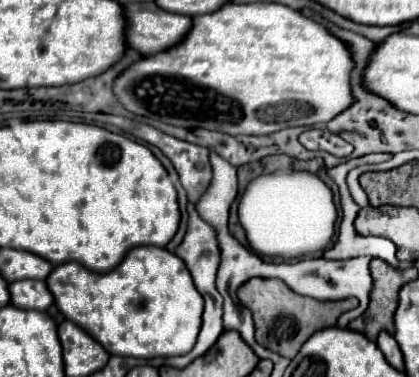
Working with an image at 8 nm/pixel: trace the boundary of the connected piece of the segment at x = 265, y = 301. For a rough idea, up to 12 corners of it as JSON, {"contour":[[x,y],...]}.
{"contour":[[283,280],[239,288],[257,344],[285,358],[359,304],[319,302]]}

